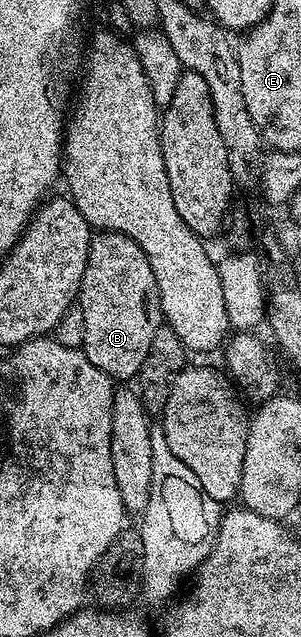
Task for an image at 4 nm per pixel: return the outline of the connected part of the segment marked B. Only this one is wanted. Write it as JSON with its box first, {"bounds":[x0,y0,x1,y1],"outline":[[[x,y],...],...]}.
{"bounds":[77,232,164,383],"outline":[[[99,232],[90,238],[90,250],[88,251],[88,263],[84,267],[84,279],[80,283],[80,291],[78,292],[77,305],[84,311],[84,352],[86,358],[92,363],[92,367],[96,367],[100,371],[104,371],[106,376],[118,383],[126,383],[129,377],[137,378],[141,371],[144,359],[148,356],[149,348],[152,346],[152,339],[155,338],[159,328],[164,325],[162,308],[160,307],[160,291],[156,283],[156,275],[152,275],[152,263],[148,259],[148,255],[144,255],[144,251],[132,239],[128,239],[128,235],[120,235],[119,233]]]}

